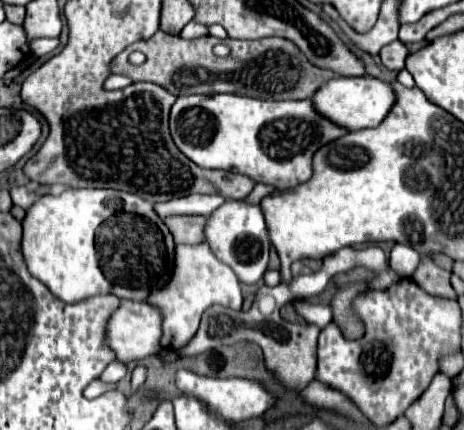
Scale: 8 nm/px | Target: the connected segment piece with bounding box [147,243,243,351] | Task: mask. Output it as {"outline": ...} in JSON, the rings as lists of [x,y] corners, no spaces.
{"outline":[[[207,243],[197,245],[175,245],[175,271],[171,273],[171,283],[153,291],[147,297],[147,303],[163,311],[163,335],[161,347],[165,351],[177,351],[187,345],[199,329],[199,319],[203,311],[213,305],[225,305],[231,309],[241,309],[241,285],[233,269],[221,263],[209,249]]]}

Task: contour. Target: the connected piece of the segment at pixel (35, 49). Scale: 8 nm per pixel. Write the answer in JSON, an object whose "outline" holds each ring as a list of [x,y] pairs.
{"outline":[[[37,39],[37,41],[31,41],[31,53],[39,57],[45,53],[51,53],[57,45],[59,45],[59,39]]]}

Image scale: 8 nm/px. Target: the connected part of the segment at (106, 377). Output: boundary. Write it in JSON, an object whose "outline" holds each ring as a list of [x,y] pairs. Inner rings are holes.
{"outline":[[[113,361],[113,363],[109,363],[109,367],[103,371],[103,375],[99,379],[103,383],[117,383],[125,373],[127,373],[127,365],[119,363],[119,361]]]}

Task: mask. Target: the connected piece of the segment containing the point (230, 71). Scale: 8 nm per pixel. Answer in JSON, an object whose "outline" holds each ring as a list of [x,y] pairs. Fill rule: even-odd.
{"outline":[[[157,31],[147,41],[137,41],[123,49],[109,65],[111,73],[127,75],[131,81],[151,81],[161,85],[173,95],[213,95],[213,93],[237,93],[257,99],[311,99],[313,93],[335,77],[333,71],[325,71],[307,63],[299,47],[281,37],[265,37],[259,41],[235,41],[225,39],[223,43],[231,47],[229,57],[213,55],[213,45],[219,39],[215,37],[197,37],[197,39],[179,39]],[[141,51],[147,61],[143,65],[131,65],[129,53]]]}

